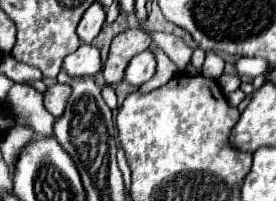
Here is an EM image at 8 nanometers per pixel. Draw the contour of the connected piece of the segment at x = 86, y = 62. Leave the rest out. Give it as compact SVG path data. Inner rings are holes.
M81 45L77 51L65 57L63 69L69 77L81 77L81 75L93 75L101 69L99 49L93 45Z

